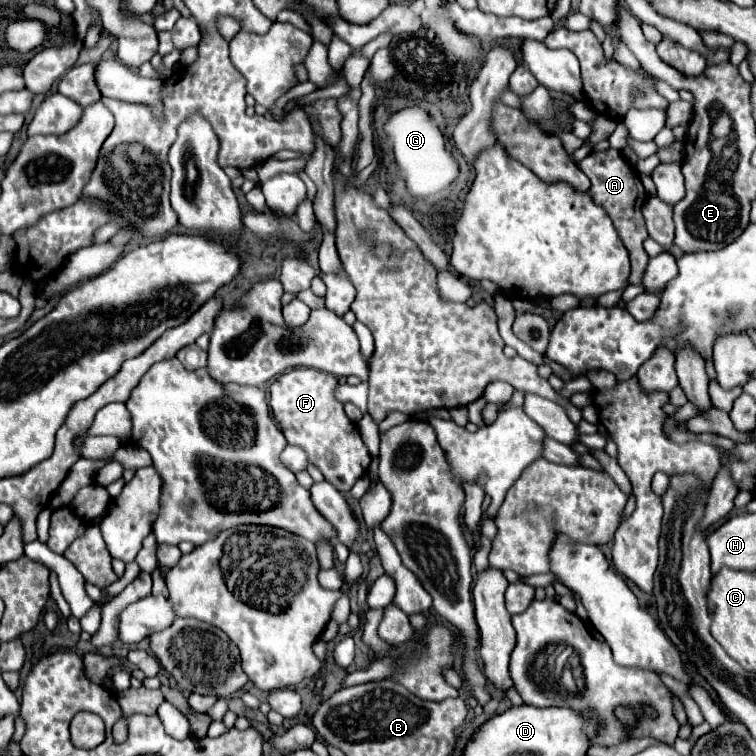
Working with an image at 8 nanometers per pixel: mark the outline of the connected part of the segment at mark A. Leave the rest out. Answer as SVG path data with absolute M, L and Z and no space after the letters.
M608 148L602 152L590 152L584 160L576 162L578 168L590 178L592 186L592 198L596 204L600 204L602 208L606 208L608 216L612 218L628 254L630 254L630 262L632 262L632 274L630 274L630 284L642 284L642 276L644 276L644 268L648 266L648 254L644 250L644 240L648 238L646 234L646 226L644 226L644 218L640 208L646 202L646 190L638 178L638 172L624 160L620 150Z

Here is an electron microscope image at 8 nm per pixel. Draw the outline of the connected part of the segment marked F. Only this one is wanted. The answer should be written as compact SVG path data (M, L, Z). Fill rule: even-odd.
M294 368L272 382L270 408L286 442L304 448L308 462L324 474L324 480L340 488L340 492L348 492L354 482L366 474L372 456L362 442L358 424L354 424L342 404L334 400L332 390L336 384L338 380L332 374L316 372L314 368Z

